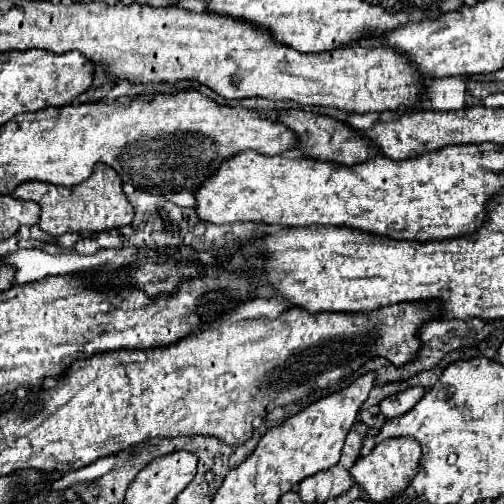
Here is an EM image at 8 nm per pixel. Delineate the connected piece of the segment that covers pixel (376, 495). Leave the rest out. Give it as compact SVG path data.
M408 437L386 439L380 445L376 445L370 455L366 455L354 463L352 477L366 491L370 501L382 503L408 487L410 477L414 477L414 473L418 469L420 455L422 455L422 449L420 449L420 443L416 439L408 439Z

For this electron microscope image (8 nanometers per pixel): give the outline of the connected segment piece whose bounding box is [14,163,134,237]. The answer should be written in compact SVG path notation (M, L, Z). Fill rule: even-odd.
M98 163L94 167L92 175L76 187L60 187L60 185L52 185L52 183L28 181L28 183L22 183L16 187L14 197L26 199L26 201L36 201L40 205L42 215L40 215L38 225L44 233L48 233L52 237L64 235L68 231L76 231L76 233L108 231L108 229L128 225L134 217L134 209L122 191L120 175L106 163Z

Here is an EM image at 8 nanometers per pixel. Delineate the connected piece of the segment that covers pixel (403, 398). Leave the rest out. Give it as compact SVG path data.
M410 387L406 391L402 391L402 393L396 393L392 397L386 397L380 403L380 409L390 419L392 417L400 417L406 411L410 411L422 397L424 397L424 387Z

